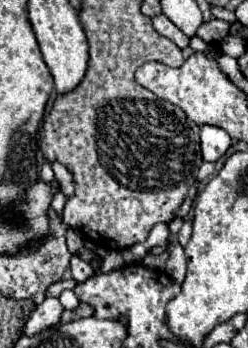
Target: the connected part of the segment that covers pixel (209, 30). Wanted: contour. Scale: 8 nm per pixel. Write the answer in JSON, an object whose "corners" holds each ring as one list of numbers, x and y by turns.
{"corners":[[211,20,211,22,205,22,205,24,197,30,197,36,203,38,205,42,209,42,209,44,215,44,215,42,219,42,223,36,229,34,229,28,231,28,231,24,225,22,225,20]]}

